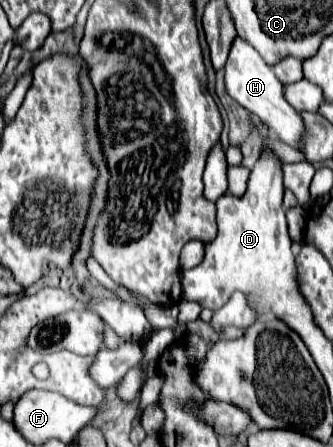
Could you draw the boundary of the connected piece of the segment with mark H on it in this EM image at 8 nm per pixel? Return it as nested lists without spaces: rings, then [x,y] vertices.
[[[236,36],[232,42],[232,48],[230,48],[224,72],[226,72],[224,78],[226,78],[228,94],[248,112],[262,118],[262,122],[266,122],[282,142],[298,148],[300,140],[304,138],[302,120],[300,120],[298,112],[284,100],[284,84],[280,84],[280,80],[276,80],[272,68],[258,56],[256,48],[250,46],[246,40],[242,40],[240,36]]]

